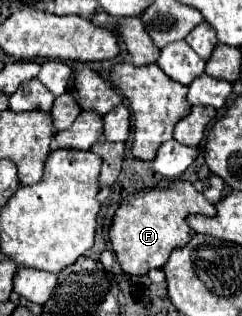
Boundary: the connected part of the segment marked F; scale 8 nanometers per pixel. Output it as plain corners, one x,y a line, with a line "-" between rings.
183,183
177,191
153,189
129,195
115,211
109,227
109,241
121,269
129,275
145,275
149,269
161,269
169,253
191,239
191,229
185,223
189,213
215,215
215,207
191,183

